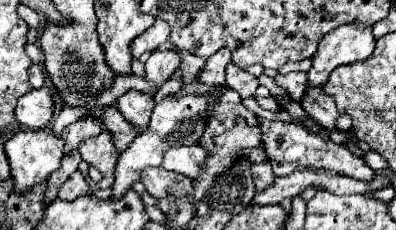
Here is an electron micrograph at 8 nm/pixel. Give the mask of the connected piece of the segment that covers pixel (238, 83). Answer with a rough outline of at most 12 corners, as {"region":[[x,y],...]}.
{"region":[[230,64],[226,84],[242,98],[254,96],[258,78]]}

